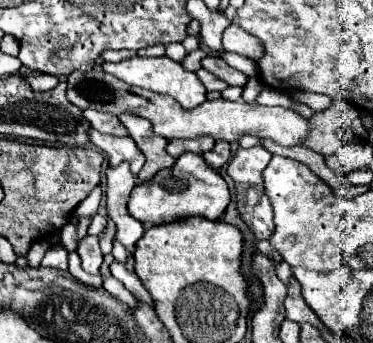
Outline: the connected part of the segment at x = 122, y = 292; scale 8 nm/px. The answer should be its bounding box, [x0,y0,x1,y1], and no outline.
[103,278,139,308]

